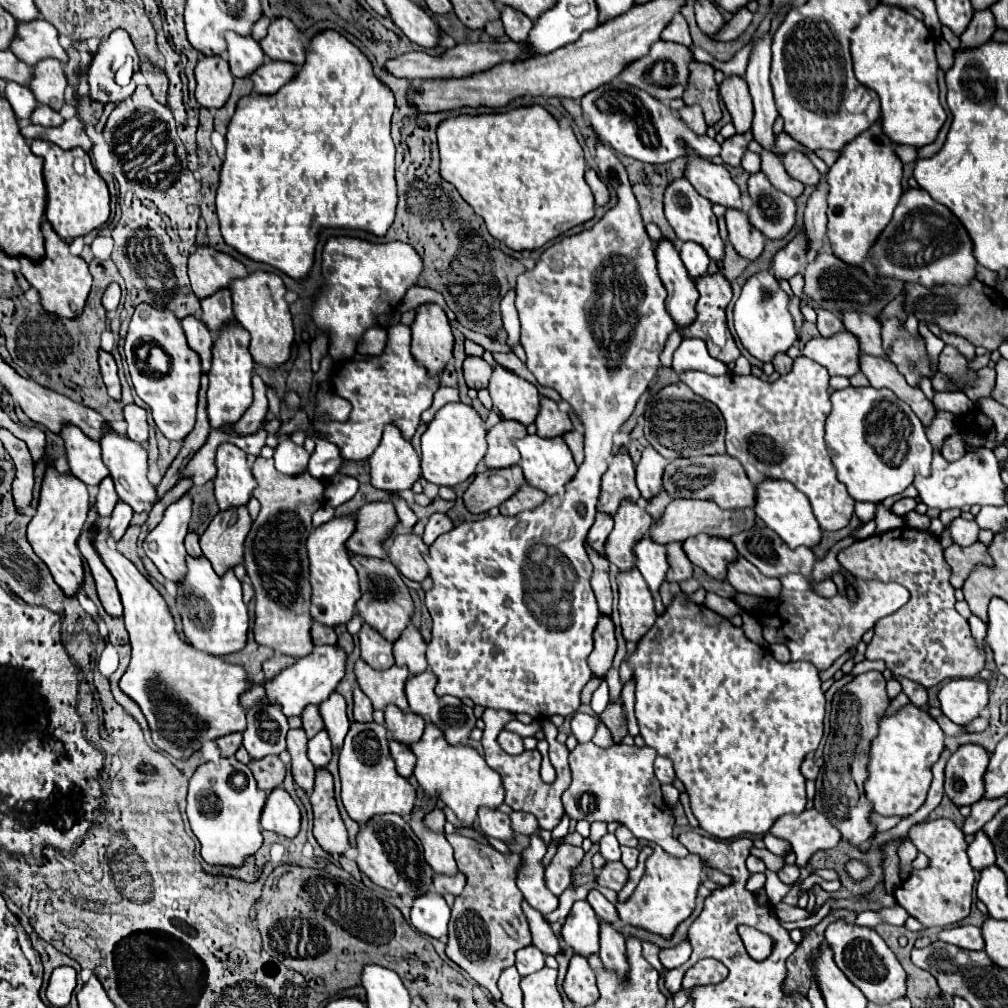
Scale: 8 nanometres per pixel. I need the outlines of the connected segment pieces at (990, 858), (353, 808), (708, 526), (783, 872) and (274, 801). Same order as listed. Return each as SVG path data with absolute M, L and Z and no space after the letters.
M978 831L974 835L974 841L968 847L968 857L970 857L970 865L974 871L984 871L984 867L994 865L996 855L992 849L990 839L984 835L984 831Z
M352 723L340 749L340 779L342 779L342 803L348 815L356 823L368 823L372 815L398 813L408 817L414 809L416 789L408 779L400 777L394 769L394 761L388 751L386 729L378 723Z
M674 499L662 513L662 517L654 523L654 527L650 529L650 539L654 543L666 545L672 541L686 541L692 535L698 533L706 533L706 535L714 535L714 537L732 537L740 531L746 531L754 525L754 509L720 509L716 503L712 501L698 501L698 499Z
M784 865L784 867L778 871L778 875L780 875L782 883L794 885L794 883L798 881L798 877L800 877L800 869L798 869L796 865Z
M274 789L268 795L266 807L262 811L262 829L274 831L288 839L296 837L300 831L300 807L284 789Z

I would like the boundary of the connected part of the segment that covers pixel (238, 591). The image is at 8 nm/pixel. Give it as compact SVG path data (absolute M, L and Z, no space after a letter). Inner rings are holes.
M188 557L188 575L178 589L178 609L184 623L184 635L194 649L218 657L244 649L248 637L248 605L242 601L242 585L234 571L218 577L208 559ZM188 595L198 597L202 603L188 601ZM198 609L206 609L206 613Z

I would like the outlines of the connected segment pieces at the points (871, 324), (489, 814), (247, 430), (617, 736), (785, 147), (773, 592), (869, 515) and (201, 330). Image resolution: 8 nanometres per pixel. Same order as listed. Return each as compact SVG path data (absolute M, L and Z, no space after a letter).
M844 311L840 315L844 327L848 333L856 335L860 343L860 351L868 355L880 355L886 357L882 345L880 345L880 323L876 323L874 317L864 315L862 311Z
M480 807L480 815L478 815L478 825L484 833L488 833L490 837L496 837L500 841L512 841L512 827L510 827L510 819L506 813L502 811L488 811L488 807Z
M254 375L252 377L252 387L254 387L254 401L252 405L248 407L246 415L234 423L234 431L238 435L254 435L260 427L262 427L262 421L264 421L264 415L268 411L268 399L266 399L266 385L264 381Z
M618 699L616 703L608 705L606 711L600 715L602 723L610 729L612 733L612 741L614 743L620 743L624 733L628 735L628 727L626 727L626 713L624 713L624 707L622 707L622 699Z
M780 133L780 135L776 137L776 147L778 147L782 153L788 153L790 149L798 149L798 151L801 151L805 155L807 154L804 147L802 147L800 143L794 143L792 139L788 139L786 133Z
M738 557L734 563L728 565L728 583L746 595L756 595L762 599L776 599L780 595L780 581L762 575L750 561Z
M856 503L856 515L862 523L872 521L876 517L876 511L878 511L876 503Z
M186 317L182 321L182 329L184 329L184 335L188 339L188 347L192 347L192 351L196 351L200 355L202 373L208 373L210 365L212 365L212 345L214 345L212 333L196 317Z

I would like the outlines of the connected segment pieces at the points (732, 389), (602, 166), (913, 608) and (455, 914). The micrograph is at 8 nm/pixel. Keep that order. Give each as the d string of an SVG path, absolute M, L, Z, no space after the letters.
M806 357L794 359L794 367L788 375L782 375L776 383L768 383L754 375L739 376L728 374L712 376L708 373L688 371L680 375L682 383L712 401L726 419L726 451L728 455L736 457L744 463L744 469L752 483L762 483L764 479L784 479L790 481L798 491L802 491L812 505L812 511L824 531L838 531L848 525L854 513L854 499L848 497L846 487L836 479L836 469L832 467L826 441L824 441L824 421L830 413L830 395L828 395L828 381L830 375L818 363L812 363Z
M598 143L596 145L596 159L598 159L598 169L600 169L600 177L606 185L614 187L618 193L618 205L614 209L610 209L592 229L582 231L578 235L572 237L564 237L560 243L554 243L552 247L548 247L540 261L536 263L536 267L532 271L526 271L518 277L518 285L516 285L516 309L520 315L520 325L522 325L522 335L520 335L520 343L526 351L526 365L528 369L534 373L534 377L538 379L540 385L552 387L554 391L560 393L560 397L572 405L572 409L578 413L582 425L584 425L584 451L586 451L586 459L584 463L578 467L576 477L566 485L566 491L562 495L552 495L546 497L546 501L542 505L538 505L532 511L522 511L514 517L504 517L504 515L496 515L496 517L484 517L480 521L472 521L472 523L462 523L458 527L454 527L452 531L440 535L432 545L428 555L424 557L428 567L430 567L430 577L434 581L434 587L426 593L426 607L430 611L432 617L432 639L428 643L428 651L426 651L426 659L428 659L428 667L430 671L436 673L438 677L438 685L436 685L436 695L454 695L458 699L470 697L476 705L488 707L488 709L504 709L510 713L528 713L534 719L548 719L552 715L574 715L580 707L580 693L584 689L584 685L590 681L592 671L588 667L588 655L592 653L592 633L594 627L600 619L600 609L594 597L594 591L590 587L590 577L592 577L592 563L588 559L588 553L584 549L584 539L594 523L596 517L596 503L598 503L598 493L600 493L600 477L606 473L608 469L608 461L610 461L610 451L614 445L614 435L620 431L622 423L632 415L634 405L638 401L638 397L648 389L650 381L654 379L660 361L658 355L664 349L666 337L674 331L674 323L666 311L664 299L666 299L666 289L658 277L656 271L656 257L654 257L654 243L650 241L646 229L644 229L644 221L640 217L640 207L638 201L630 189L630 181L626 177L626 169L620 163L620 159L614 155L612 147Z
M900 527L876 533L864 541L854 541L838 551L840 565L862 579L896 581L904 585L912 599L894 615L880 619L874 637L866 647L866 659L882 659L894 675L908 677L930 689L946 679L976 677L984 669L984 651L976 649L968 621L954 609L956 597L950 585L950 567L944 563L940 539L928 531Z
M460 833L446 835L446 839L454 849L458 869L468 877L464 891L452 905L446 955L478 985L486 987L494 999L500 999L500 991L496 989L500 973L514 965L518 949L532 945L528 919L520 907L524 897L516 887L516 867L520 865L520 857L516 853L500 853Z

